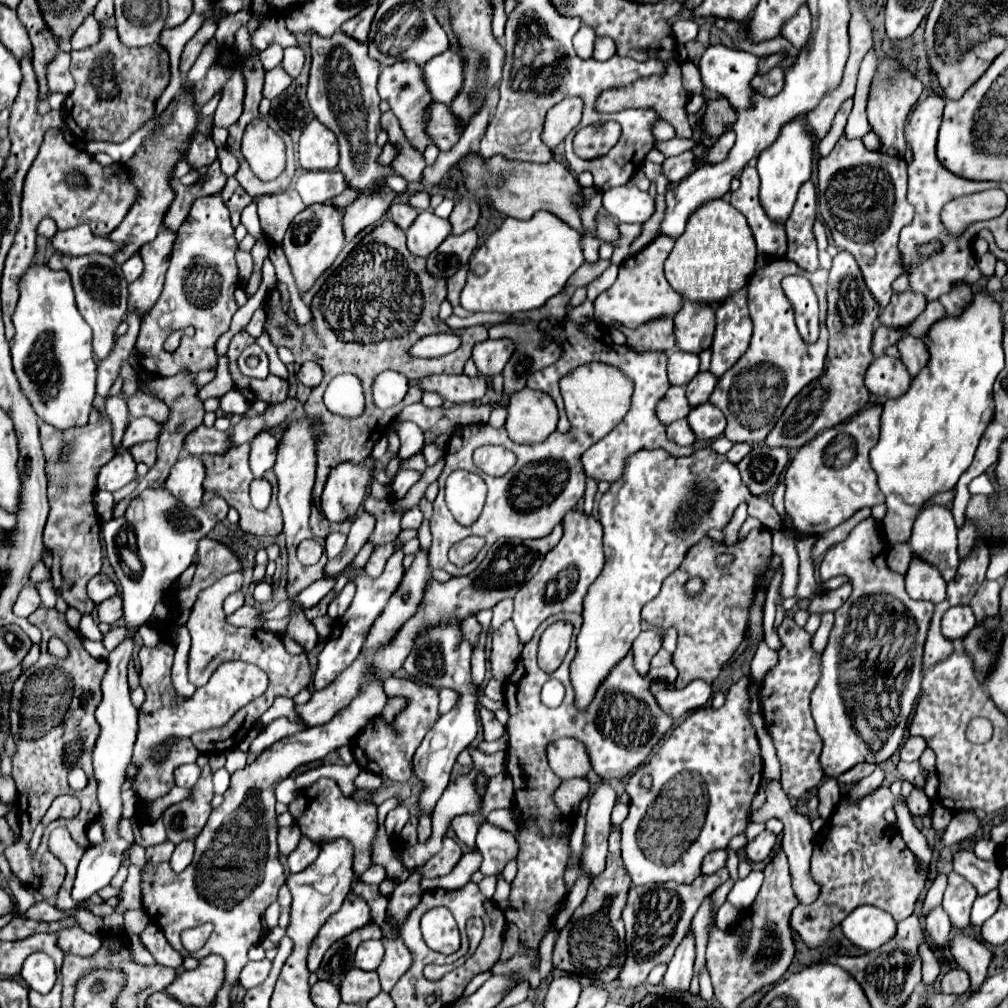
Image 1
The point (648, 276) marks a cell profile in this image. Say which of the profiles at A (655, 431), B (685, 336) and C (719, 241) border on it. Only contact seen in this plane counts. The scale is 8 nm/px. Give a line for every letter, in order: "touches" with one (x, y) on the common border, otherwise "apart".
A: touches (601, 323)
B: touches (679, 309)
C: touches (665, 275)

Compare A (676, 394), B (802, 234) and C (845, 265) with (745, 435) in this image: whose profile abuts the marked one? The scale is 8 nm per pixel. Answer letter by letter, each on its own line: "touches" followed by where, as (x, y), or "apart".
A: apart
B: touches (799, 266)
C: touches (803, 387)

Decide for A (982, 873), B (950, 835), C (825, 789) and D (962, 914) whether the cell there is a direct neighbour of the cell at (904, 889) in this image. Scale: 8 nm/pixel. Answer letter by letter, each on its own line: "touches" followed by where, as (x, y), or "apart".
A: apart
B: apart
C: touches (835, 807)
D: apart

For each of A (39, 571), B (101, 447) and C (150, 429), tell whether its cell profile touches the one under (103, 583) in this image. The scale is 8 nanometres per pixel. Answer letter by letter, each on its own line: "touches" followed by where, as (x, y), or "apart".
A: apart
B: touches (86, 588)
C: apart

